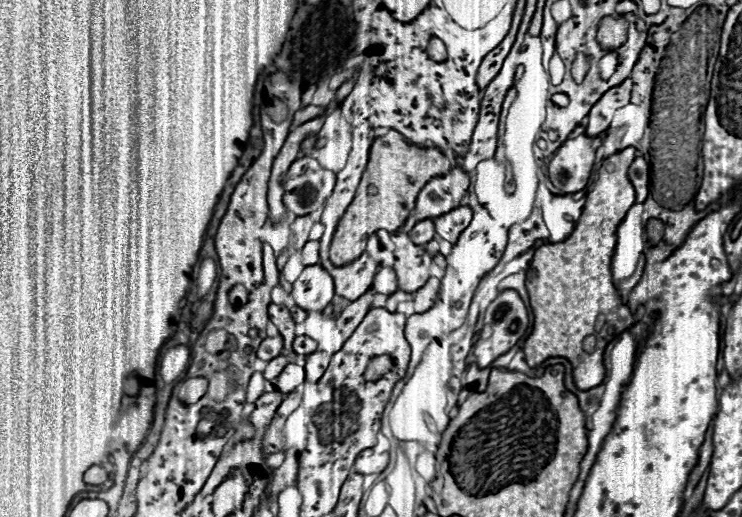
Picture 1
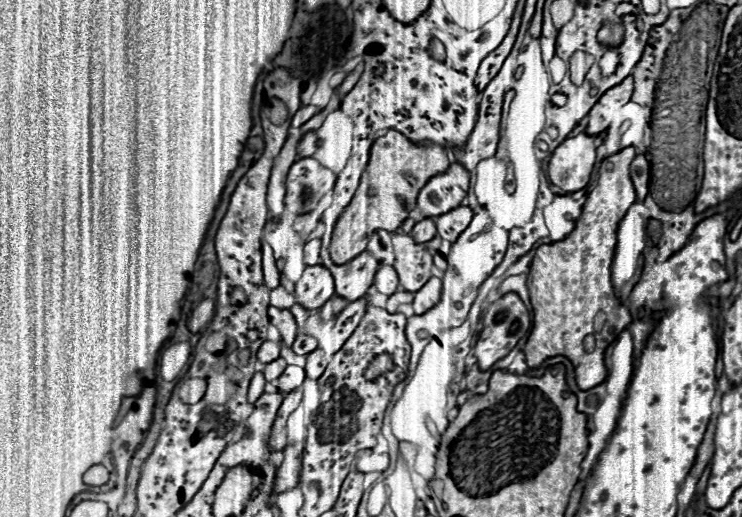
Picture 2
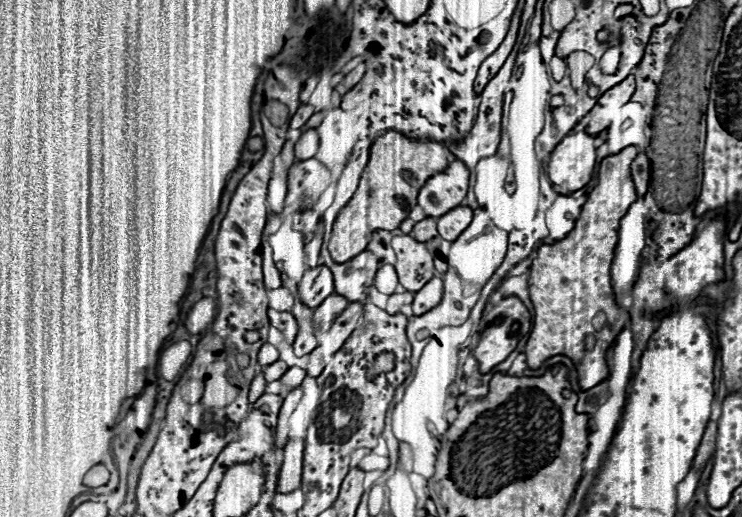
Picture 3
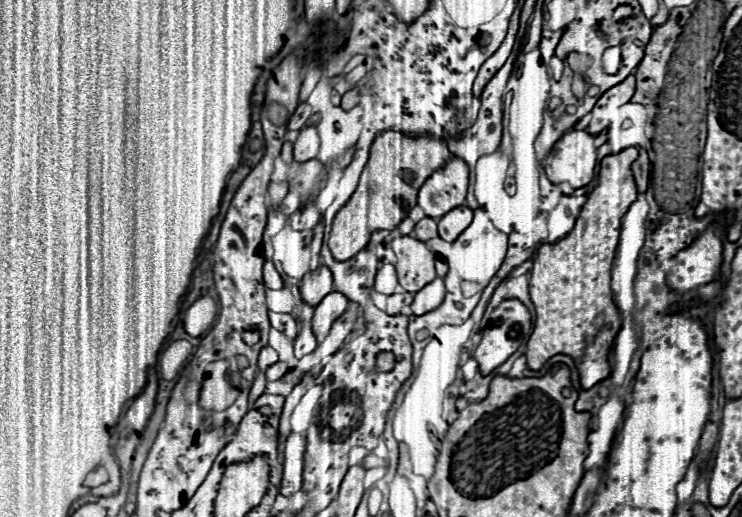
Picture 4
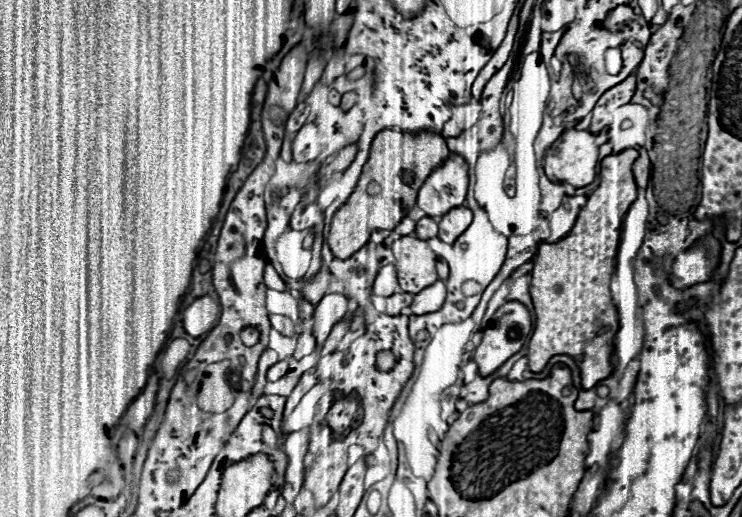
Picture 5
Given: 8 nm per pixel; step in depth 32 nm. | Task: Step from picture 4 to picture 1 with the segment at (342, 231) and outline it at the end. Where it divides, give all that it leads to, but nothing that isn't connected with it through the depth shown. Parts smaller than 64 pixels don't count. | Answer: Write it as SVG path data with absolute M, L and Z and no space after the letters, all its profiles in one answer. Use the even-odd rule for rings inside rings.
M390 130L386 136L376 138L372 142L370 160L362 174L356 196L354 196L352 204L346 208L346 212L340 218L338 228L334 232L334 238L330 244L332 264L346 266L346 264L354 262L356 258L360 258L360 254L366 248L366 240L374 232L398 230L406 222L410 212L414 210L420 188L424 188L424 184L430 182L432 178L448 174L450 168L452 168L452 162L438 148L412 146L396 130Z

